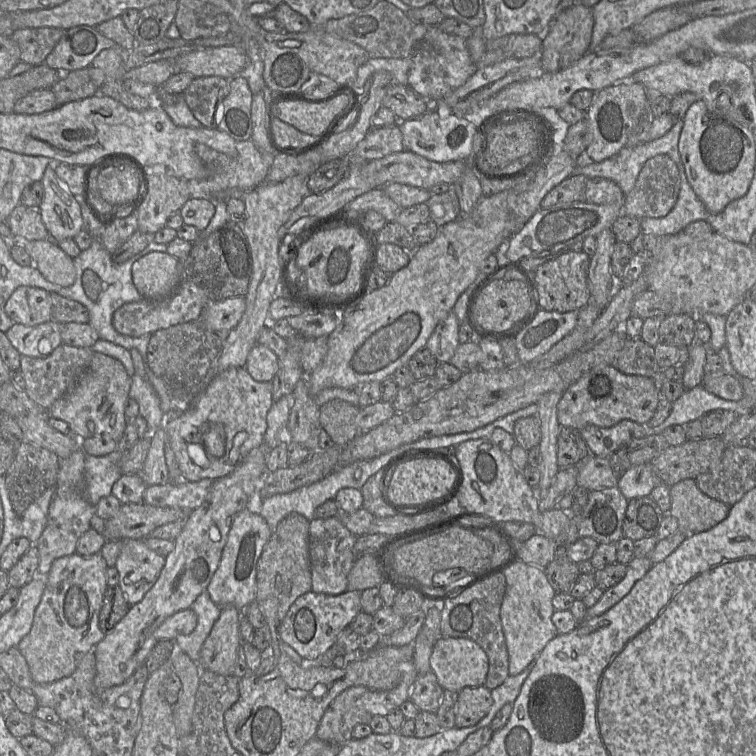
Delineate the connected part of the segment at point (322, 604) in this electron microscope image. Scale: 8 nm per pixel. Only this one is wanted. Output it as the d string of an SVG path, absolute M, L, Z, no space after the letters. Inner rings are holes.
M345 591L338 595L307 592L296 599L279 627L279 636L291 646L306 663L316 663L333 644L361 609L361 592Z

